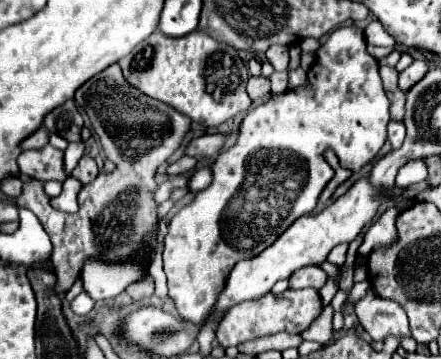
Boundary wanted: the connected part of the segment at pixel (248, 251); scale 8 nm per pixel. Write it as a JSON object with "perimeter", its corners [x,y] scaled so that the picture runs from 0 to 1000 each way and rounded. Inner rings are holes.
{"perimeter":[[[805,70],[764,75],[741,120],[714,148],[714,175],[701,192],[696,231],[637,265],[615,265],[605,287],[565,304],[546,343],[542,393],[497,426],[483,454],[483,510],[451,532],[442,560],[392,604],[374,660],[370,749],[379,766],[383,827],[392,833],[406,883],[424,900],[460,905],[533,733],[587,710],[596,694],[619,682],[619,671],[669,610],[701,599],[714,582],[719,549],[755,493],[755,471],[732,443],[737,415],[755,415],[764,426],[773,465],[814,476],[859,426],[873,398],[878,343],[882,276],[864,237],[855,164],[832,148],[823,86]]]}

